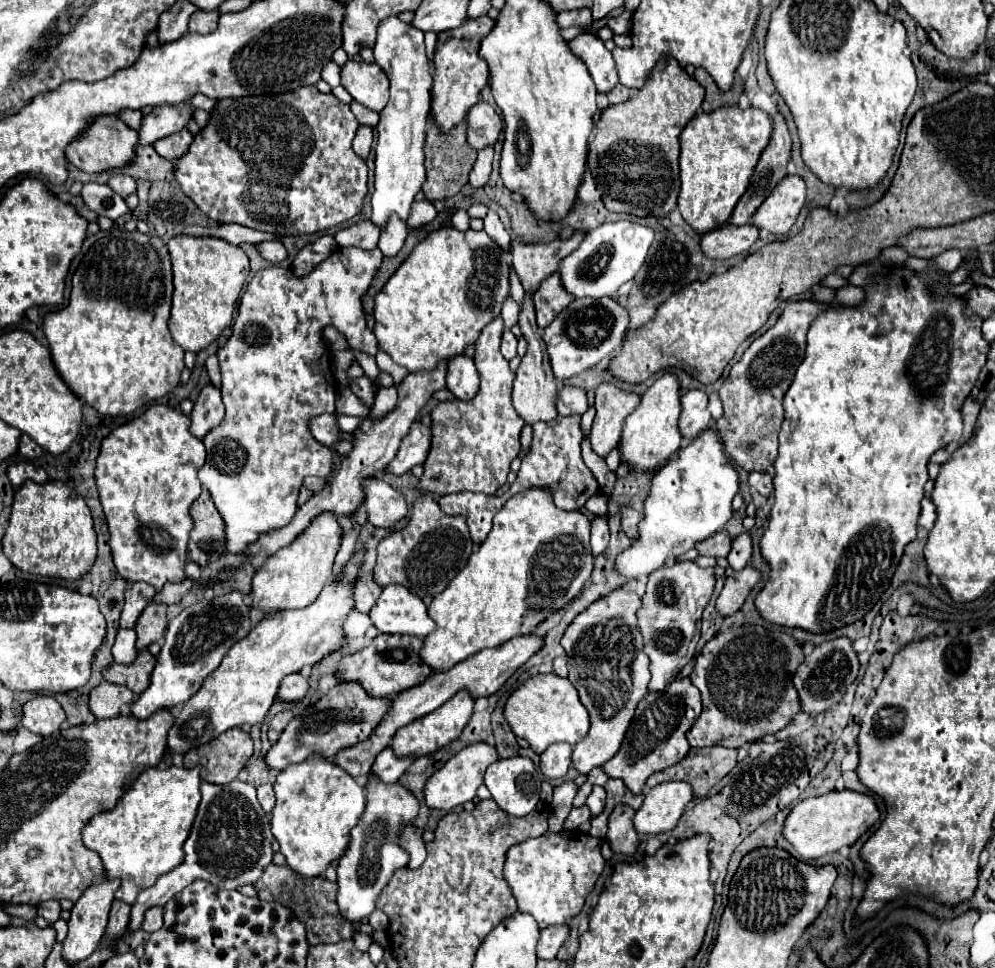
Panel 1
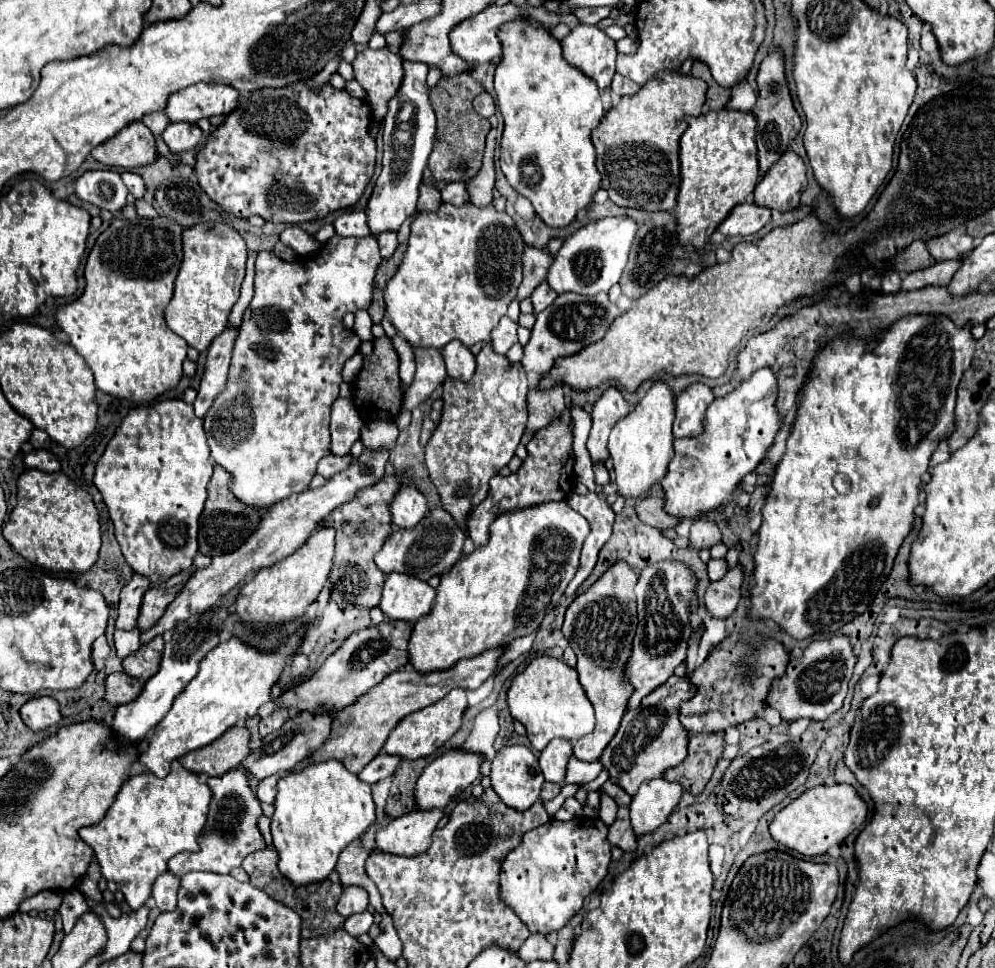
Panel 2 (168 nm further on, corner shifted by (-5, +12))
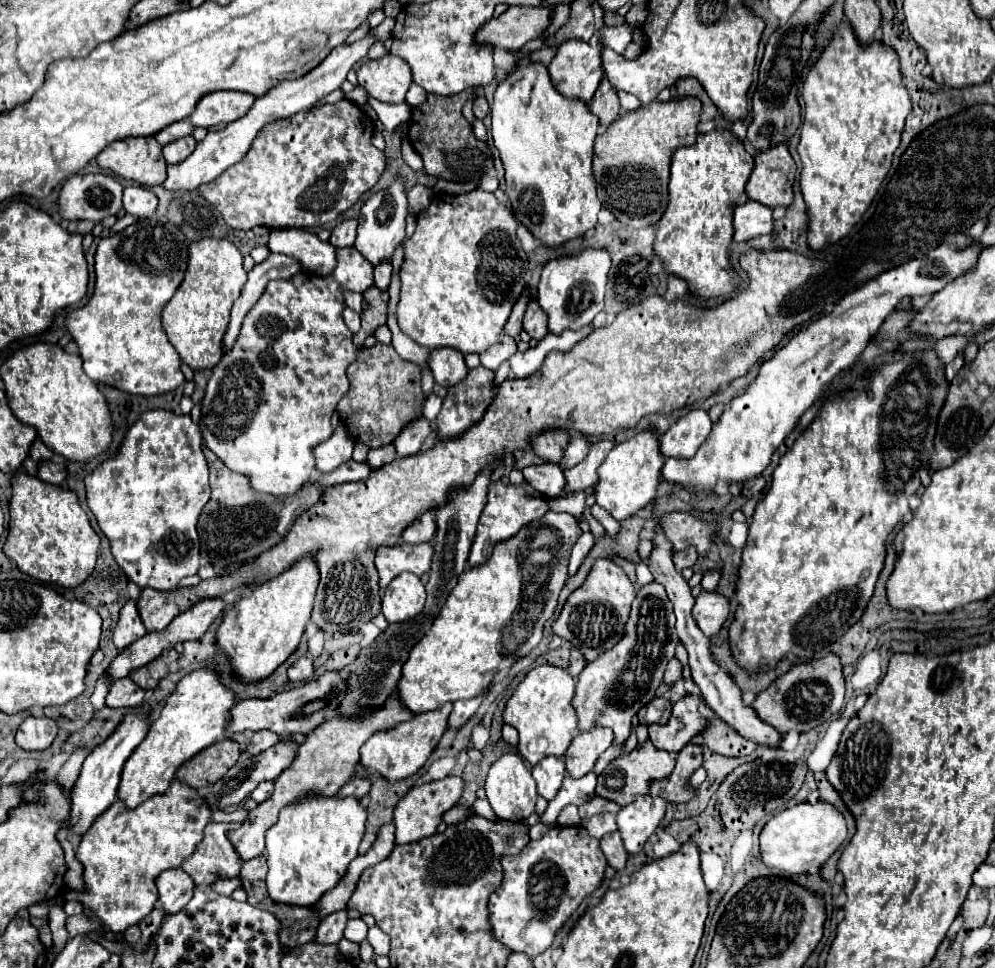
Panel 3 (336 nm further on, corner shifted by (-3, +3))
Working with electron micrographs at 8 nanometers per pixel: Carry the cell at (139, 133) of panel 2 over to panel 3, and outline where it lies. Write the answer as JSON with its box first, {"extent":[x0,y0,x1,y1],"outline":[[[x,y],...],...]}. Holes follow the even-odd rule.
{"extent":[96,136,166,186],"outline":[[[128,136],[112,142],[96,160],[102,168],[142,186],[162,184],[166,180],[166,160],[162,156],[162,146],[154,136]]]}

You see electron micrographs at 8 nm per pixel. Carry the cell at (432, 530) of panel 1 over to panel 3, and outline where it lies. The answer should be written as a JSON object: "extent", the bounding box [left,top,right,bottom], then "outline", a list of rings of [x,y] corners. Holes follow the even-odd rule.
{"extent":[376,542,434,588],"outline":[[[434,542],[430,544],[406,544],[380,546],[376,552],[376,568],[380,574],[380,588],[386,588],[400,572],[414,572],[422,576],[430,570]]]}

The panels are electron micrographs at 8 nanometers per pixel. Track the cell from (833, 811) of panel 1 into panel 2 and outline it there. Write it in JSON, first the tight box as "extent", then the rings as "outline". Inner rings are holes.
{"extent":[770,785,868,857],"outline":[[[818,785],[804,791],[798,799],[786,805],[780,813],[776,813],[770,823],[770,833],[776,841],[786,845],[788,849],[812,857],[826,853],[832,845],[842,843],[852,831],[864,825],[868,819],[868,803],[860,797],[860,793],[852,785]]]}

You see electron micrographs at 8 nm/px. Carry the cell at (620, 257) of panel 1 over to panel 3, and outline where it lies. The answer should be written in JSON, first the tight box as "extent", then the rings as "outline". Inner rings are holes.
{"extent":[536,248,610,334],"outline":[[[588,248],[578,256],[562,256],[544,266],[536,300],[548,316],[548,332],[560,334],[564,330],[582,330],[592,322],[592,318],[604,308],[608,270],[610,256],[602,248]]]}

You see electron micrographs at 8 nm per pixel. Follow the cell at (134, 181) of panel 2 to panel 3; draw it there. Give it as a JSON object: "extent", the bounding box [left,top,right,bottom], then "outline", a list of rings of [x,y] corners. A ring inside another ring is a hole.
{"extent":[124,186,158,218],"outline":[[[128,186],[124,188],[124,210],[130,216],[146,218],[156,212],[158,198],[144,186]]]}

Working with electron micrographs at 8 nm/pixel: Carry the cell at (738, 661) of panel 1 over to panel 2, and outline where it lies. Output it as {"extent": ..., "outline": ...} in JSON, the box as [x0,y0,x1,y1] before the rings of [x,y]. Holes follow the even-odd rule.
{"extent":[680,635,788,733],"outline":[[[762,635],[760,645],[744,639],[732,643],[730,637],[726,637],[710,651],[706,661],[696,667],[690,677],[698,691],[694,699],[682,703],[680,707],[680,721],[684,729],[688,733],[716,733],[754,719],[756,713],[766,707],[770,685],[774,683],[774,679],[780,679],[786,673],[788,663],[788,649],[774,637]]]}

